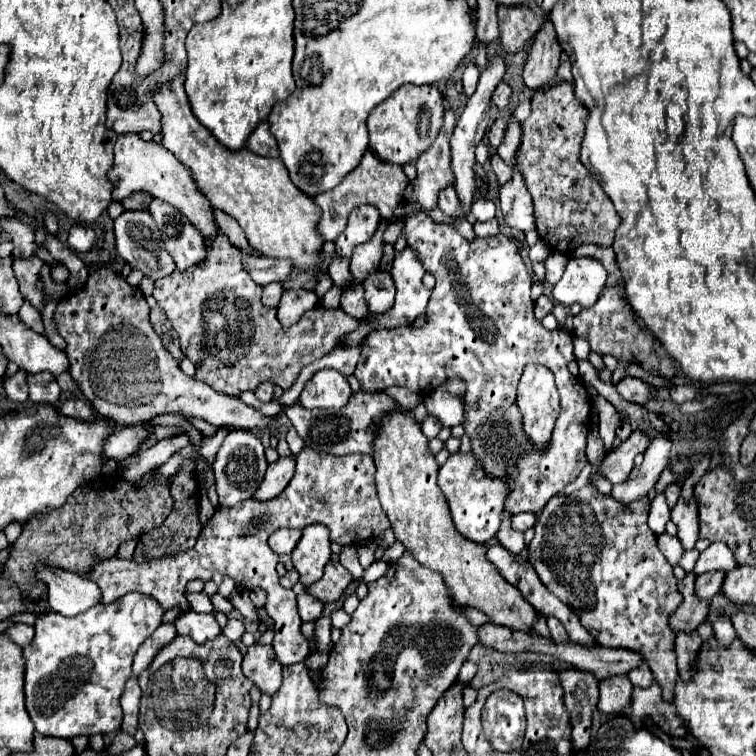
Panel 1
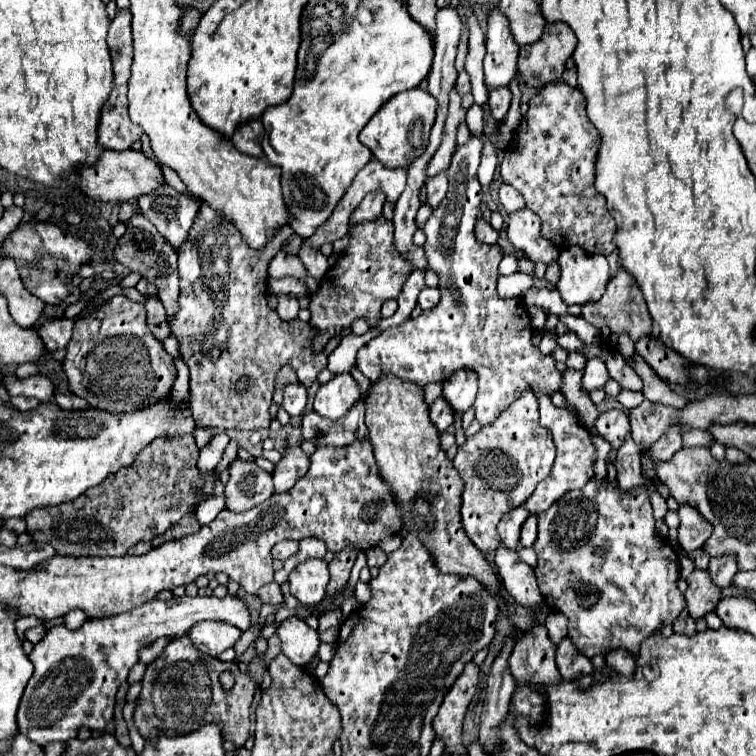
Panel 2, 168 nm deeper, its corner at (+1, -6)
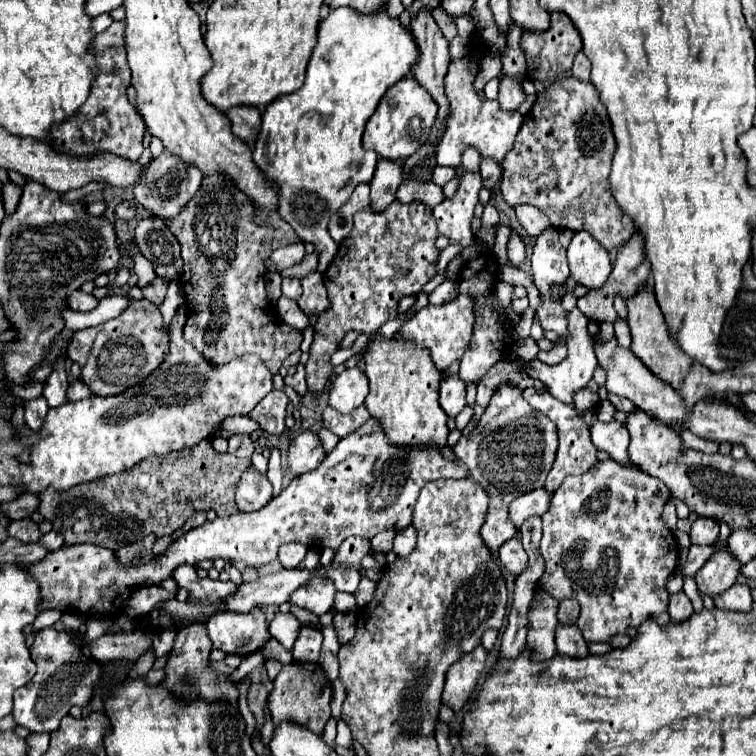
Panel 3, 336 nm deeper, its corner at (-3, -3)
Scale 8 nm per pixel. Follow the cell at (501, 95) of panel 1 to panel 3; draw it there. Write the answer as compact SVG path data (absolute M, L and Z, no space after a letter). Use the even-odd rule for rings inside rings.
M502 77L500 79L500 91L498 91L498 103L500 107L512 111L524 101L524 91L522 91L522 79L520 77Z

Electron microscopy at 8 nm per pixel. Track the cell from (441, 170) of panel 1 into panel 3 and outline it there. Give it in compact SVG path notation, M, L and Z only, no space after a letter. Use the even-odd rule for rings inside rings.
M472 47L472 51L450 63L448 75L446 75L446 95L450 101L450 113L446 119L446 131L444 137L438 145L438 165L452 165L458 167L460 165L460 155L464 151L464 147L474 145L482 157L492 157L498 163L502 163L504 155L512 149L514 139L522 127L522 115L518 111L504 111L500 109L498 101L480 101L472 83L474 83L474 75L478 71L478 61L482 57L482 49L478 51L478 47Z

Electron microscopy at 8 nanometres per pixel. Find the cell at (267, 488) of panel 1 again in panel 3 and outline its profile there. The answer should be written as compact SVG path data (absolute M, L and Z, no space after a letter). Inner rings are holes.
M302 431L288 449L288 473L292 477L300 477L308 471L314 471L322 459L324 459L324 449L316 433L312 431Z

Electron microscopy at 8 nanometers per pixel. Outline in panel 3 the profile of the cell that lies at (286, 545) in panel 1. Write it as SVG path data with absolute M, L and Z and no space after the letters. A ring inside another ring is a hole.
M286 543L280 547L280 553L278 553L278 561L286 567L286 569L292 569L296 567L308 553L308 547L304 547L302 543Z

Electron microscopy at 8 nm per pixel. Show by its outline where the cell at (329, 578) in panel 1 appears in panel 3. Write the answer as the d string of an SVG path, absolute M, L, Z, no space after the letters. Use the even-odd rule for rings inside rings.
M348 537L334 553L332 563L340 563L342 567L360 569L360 561L370 553L370 541L364 537Z

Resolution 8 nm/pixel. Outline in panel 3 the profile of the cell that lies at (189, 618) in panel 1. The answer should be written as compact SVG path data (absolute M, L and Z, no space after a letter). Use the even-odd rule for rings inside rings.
M262 609L250 613L222 611L204 623L212 645L224 653L242 653L244 657L258 651L268 639L268 625Z

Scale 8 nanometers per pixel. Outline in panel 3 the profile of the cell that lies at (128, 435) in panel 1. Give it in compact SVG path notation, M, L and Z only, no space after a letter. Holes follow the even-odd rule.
M140 219L136 225L136 243L142 255L152 263L158 277L172 281L180 277L180 245L176 237L168 231L166 223L162 223L162 219Z

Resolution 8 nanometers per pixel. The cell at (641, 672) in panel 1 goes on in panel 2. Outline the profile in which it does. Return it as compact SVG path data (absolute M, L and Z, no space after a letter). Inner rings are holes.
M618 648L612 654L606 654L606 662L608 662L608 666L612 666L616 672L620 672L624 676L634 674L634 656L628 650Z

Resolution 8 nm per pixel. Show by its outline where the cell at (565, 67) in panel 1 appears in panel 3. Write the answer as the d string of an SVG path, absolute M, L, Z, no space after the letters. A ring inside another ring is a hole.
M582 51L576 55L570 73L572 73L576 79L580 79L580 81L588 81L588 79L590 79L590 61L586 59L586 55L584 55Z

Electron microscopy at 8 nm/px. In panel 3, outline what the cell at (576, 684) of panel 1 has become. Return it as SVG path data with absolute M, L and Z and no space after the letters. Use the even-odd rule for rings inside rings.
M558 625L556 647L558 653L566 657L582 659L588 655L588 643L584 643L584 637L580 635L580 629L576 625Z

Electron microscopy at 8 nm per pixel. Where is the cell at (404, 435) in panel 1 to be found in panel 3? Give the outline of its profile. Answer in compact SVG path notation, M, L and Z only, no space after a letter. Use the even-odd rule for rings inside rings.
M376 337L368 347L366 355L366 377L370 381L370 393L364 401L366 409L374 419L380 421L380 427L388 441L396 447L414 447L414 449L438 449L444 459L456 461L454 451L446 445L448 439L448 417L444 415L438 403L438 385L442 373L434 367L428 349L414 343L404 343L396 337L380 339Z

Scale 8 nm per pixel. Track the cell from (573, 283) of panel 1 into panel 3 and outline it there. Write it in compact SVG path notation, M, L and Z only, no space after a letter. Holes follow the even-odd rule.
M588 231L574 233L568 245L568 265L570 277L586 289L602 287L612 271L608 251Z

